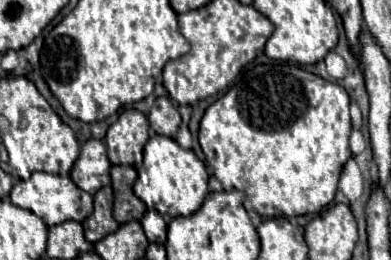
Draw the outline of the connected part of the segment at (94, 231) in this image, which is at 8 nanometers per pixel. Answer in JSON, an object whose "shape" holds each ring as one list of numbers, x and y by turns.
{"shape":[[102,187,94,195,94,213,82,225,84,225,84,235,90,243,96,243,118,229,118,223,112,217,112,189,110,187]]}

